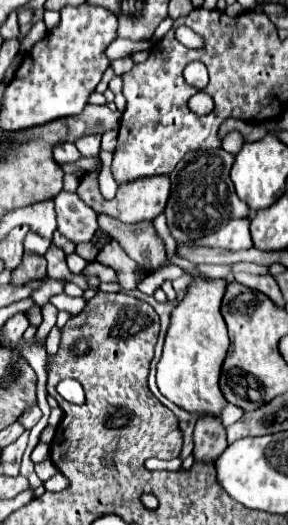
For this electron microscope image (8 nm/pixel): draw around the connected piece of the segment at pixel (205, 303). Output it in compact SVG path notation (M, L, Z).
M194 279L186 297L172 311L164 353L158 363L156 381L160 393L174 405L188 413L196 413L198 417L220 417L228 403L220 391L220 367L224 363L224 355L228 353L228 331L220 315L224 289L224 279Z

